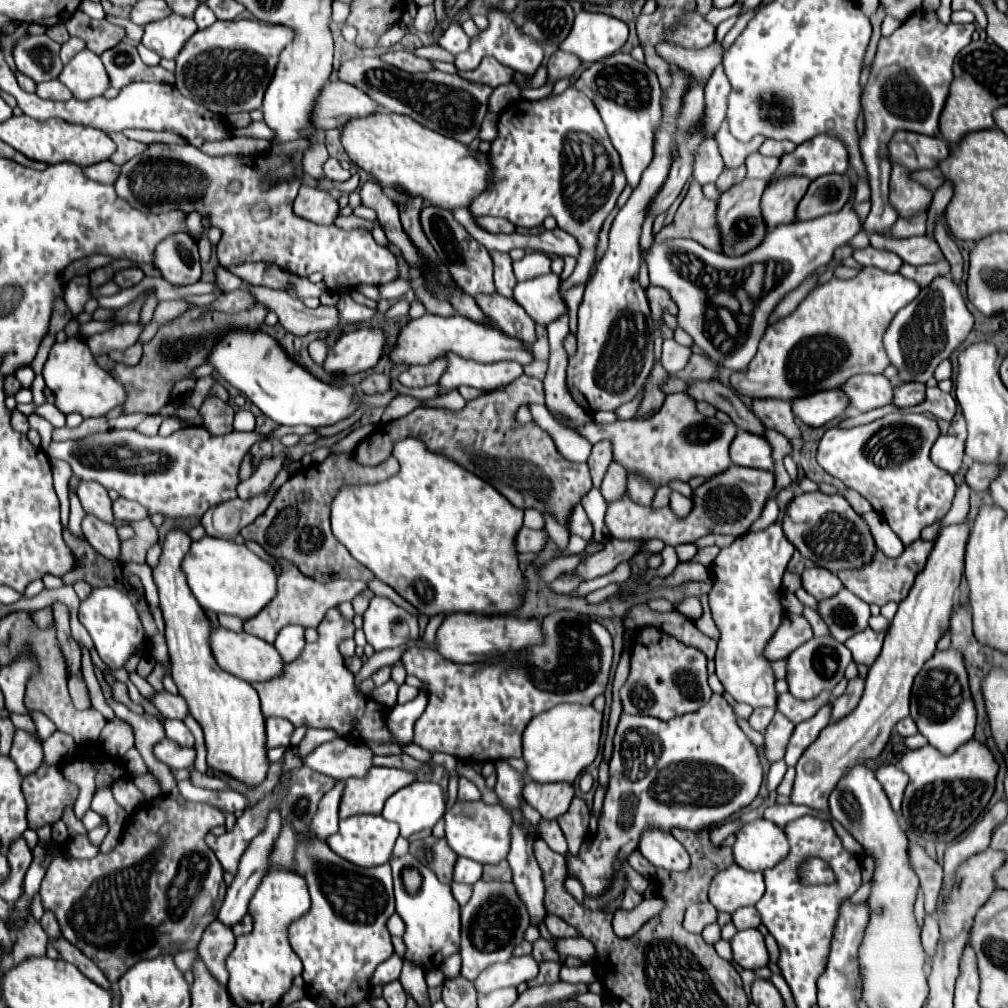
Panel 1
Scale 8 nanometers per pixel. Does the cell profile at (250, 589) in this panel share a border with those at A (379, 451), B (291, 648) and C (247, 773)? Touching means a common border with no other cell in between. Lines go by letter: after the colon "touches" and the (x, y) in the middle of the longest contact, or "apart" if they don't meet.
A: apart
B: apart
C: touches (187, 582)

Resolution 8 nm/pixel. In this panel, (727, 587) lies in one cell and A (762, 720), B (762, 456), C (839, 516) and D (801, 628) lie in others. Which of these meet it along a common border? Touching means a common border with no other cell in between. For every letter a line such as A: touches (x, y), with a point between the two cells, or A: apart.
A: touches (765, 706)
B: apart
C: touches (787, 537)
D: touches (768, 639)

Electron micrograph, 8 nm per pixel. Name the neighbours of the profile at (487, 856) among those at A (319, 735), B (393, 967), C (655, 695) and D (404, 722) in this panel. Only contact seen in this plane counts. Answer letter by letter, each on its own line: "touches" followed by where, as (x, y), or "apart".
A: apart
B: apart
C: apart
D: apart

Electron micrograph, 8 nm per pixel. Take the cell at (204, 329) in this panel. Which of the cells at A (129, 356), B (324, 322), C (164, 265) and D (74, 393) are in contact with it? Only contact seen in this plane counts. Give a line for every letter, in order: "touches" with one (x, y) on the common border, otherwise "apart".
A: touches (124, 363)
B: touches (255, 297)
C: apart
D: touches (112, 377)

